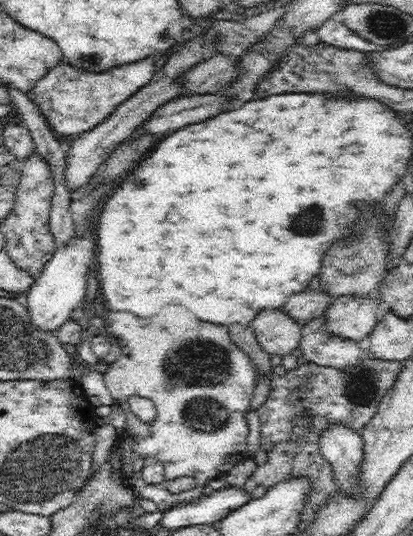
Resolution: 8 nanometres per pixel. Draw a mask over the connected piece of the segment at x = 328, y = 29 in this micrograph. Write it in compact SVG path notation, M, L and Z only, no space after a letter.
M333 17L324 20L322 26L316 29L318 37L323 44L334 46L342 49L356 50L360 52L374 52L386 50L378 44L366 41L364 38L358 36L353 30L350 30L340 17Z

